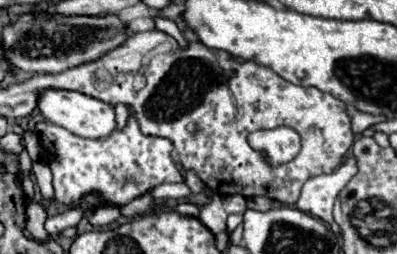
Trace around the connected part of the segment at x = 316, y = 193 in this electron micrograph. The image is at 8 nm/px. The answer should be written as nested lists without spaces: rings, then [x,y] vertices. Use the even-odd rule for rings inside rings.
[[[348,157],[336,171],[308,179],[302,187],[296,207],[300,211],[312,213],[314,217],[320,217],[322,221],[330,224],[335,235],[341,236],[339,226],[332,219],[332,205],[334,205],[334,199],[338,197],[338,193],[346,187],[346,183],[352,179],[354,173],[356,173],[356,161],[354,161],[354,157]]]

